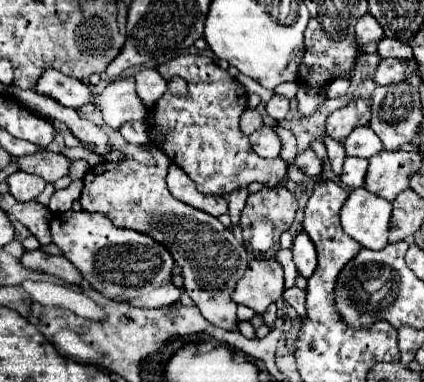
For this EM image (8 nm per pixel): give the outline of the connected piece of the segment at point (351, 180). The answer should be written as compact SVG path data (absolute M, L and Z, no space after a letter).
M346 156L346 158L344 158L344 166L342 166L340 180L342 180L342 184L348 186L348 188L360 188L360 186L364 184L366 170L368 170L368 160Z

